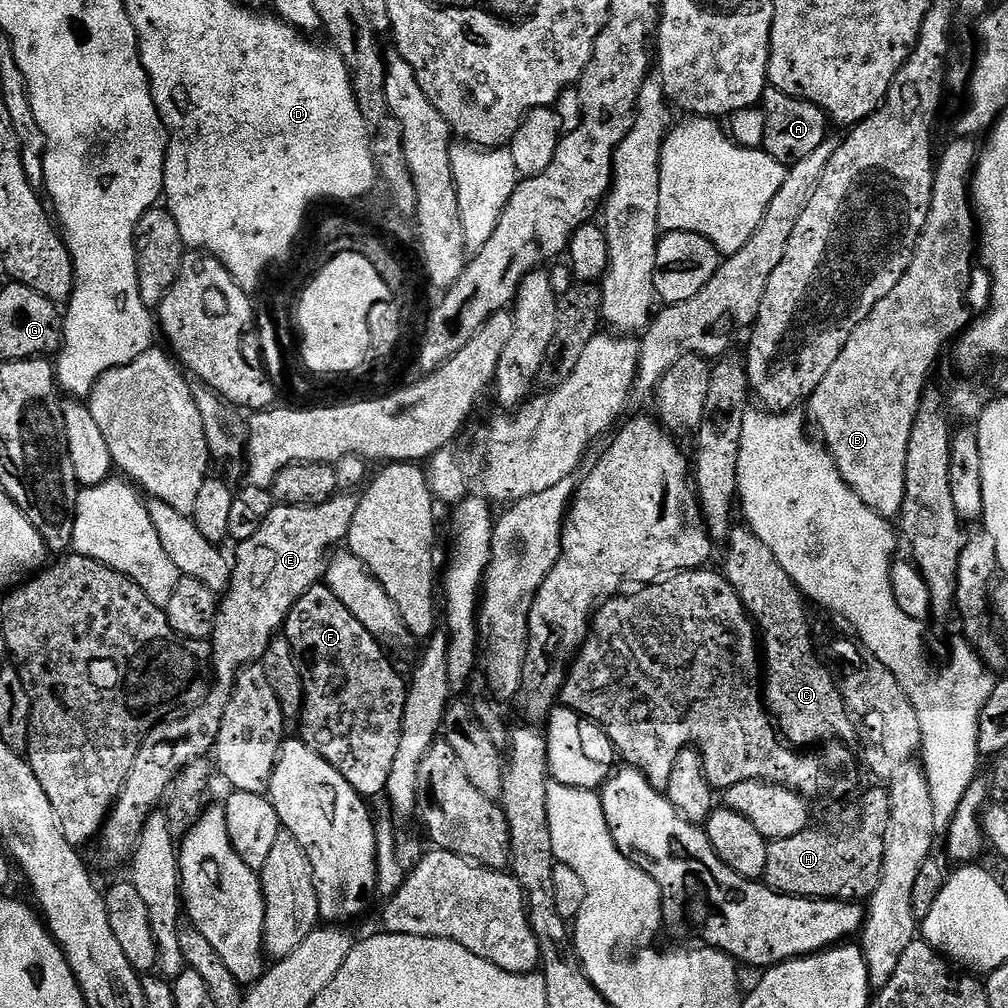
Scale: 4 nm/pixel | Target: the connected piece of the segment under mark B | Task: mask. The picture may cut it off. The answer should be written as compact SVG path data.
M972 138L953 141L935 161L930 214L902 282L898 282L898 286L894 286L894 290L890 290L890 294L870 310L858 330L850 334L850 342L842 346L842 354L838 354L826 378L818 382L806 401L807 419L813 429L816 427L820 431L819 439L835 458L836 469L844 481L854 489L858 498L862 498L862 502L866 502L866 506L885 518L899 517L902 510L906 494L906 450L910 446L910 430L914 430L914 418L926 387L924 379L935 366L944 343L948 339L951 341L966 324L964 299L972 284L972 256L974 260L978 252L978 217L970 199L970 181L976 167L978 144Z

